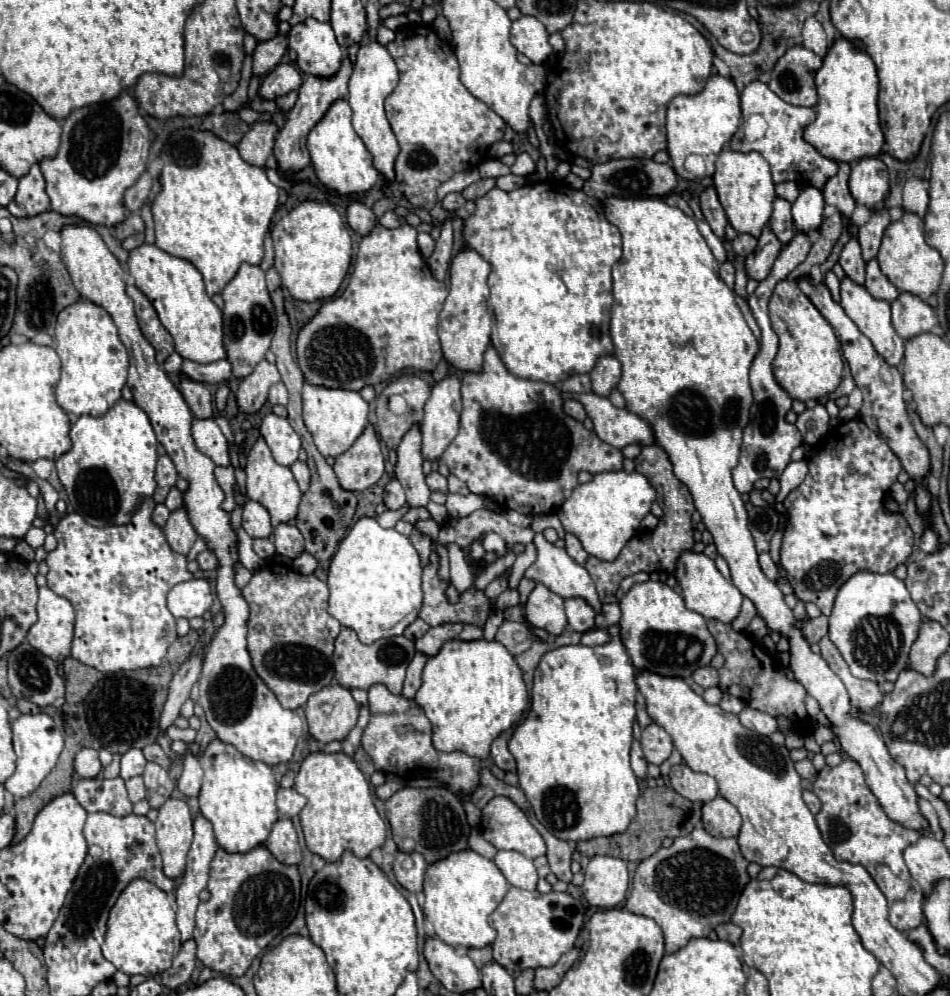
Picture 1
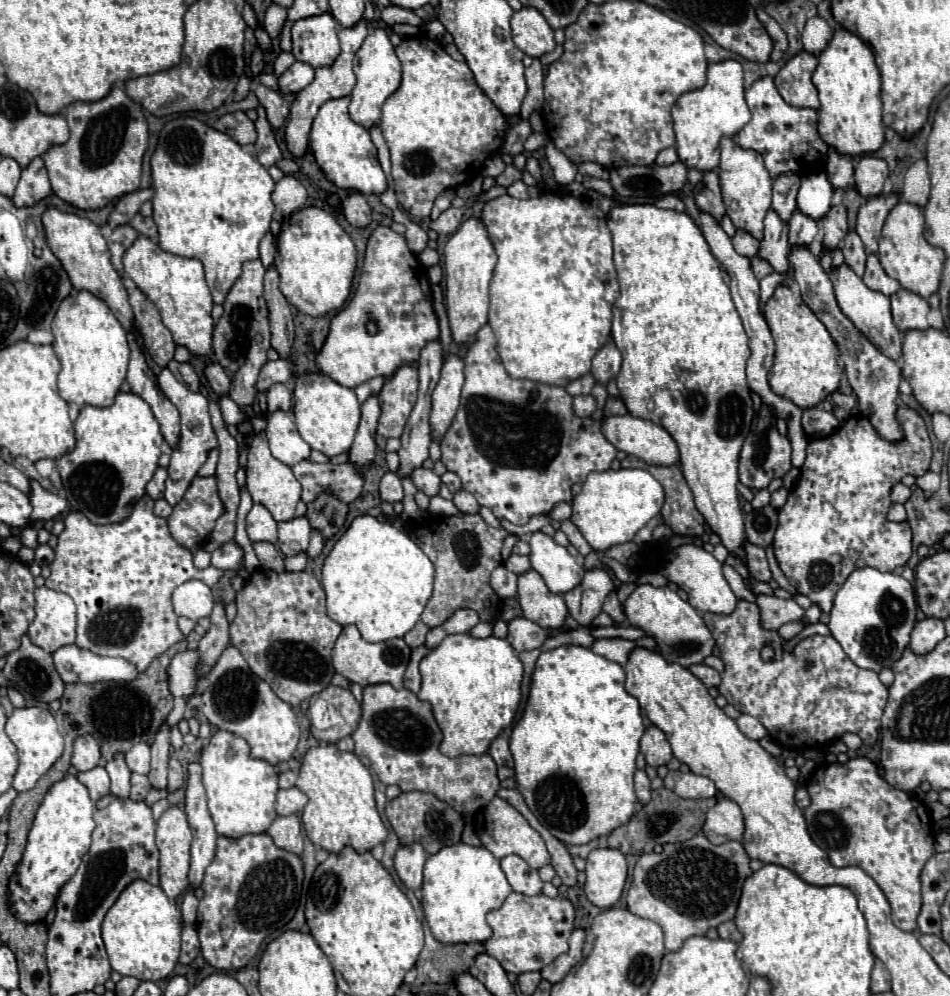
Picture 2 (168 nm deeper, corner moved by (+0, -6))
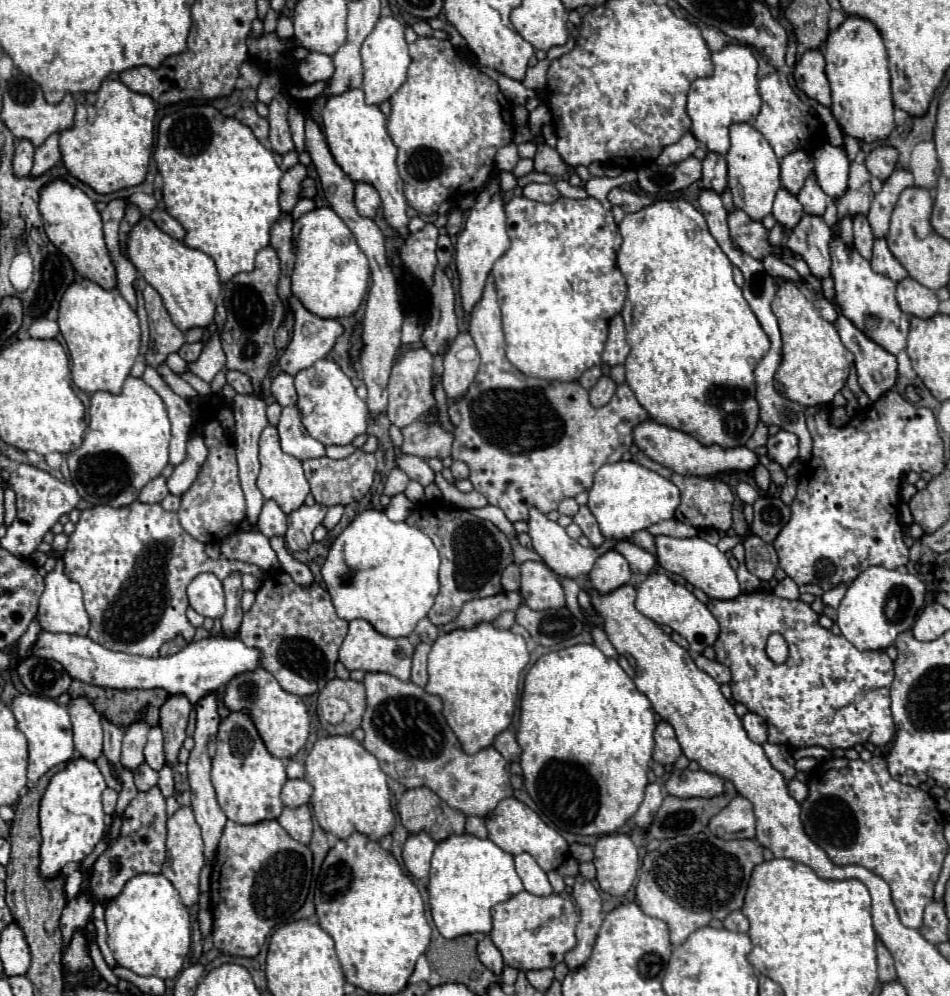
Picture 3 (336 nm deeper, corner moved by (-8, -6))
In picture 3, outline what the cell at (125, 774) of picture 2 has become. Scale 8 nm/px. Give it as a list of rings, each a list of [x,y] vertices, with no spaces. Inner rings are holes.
[[[134,723],[134,727],[130,727],[130,731],[126,731],[124,741],[122,741],[122,757],[120,757],[122,769],[136,771],[144,763],[142,749],[146,745],[148,729],[150,727],[146,727],[146,723]]]

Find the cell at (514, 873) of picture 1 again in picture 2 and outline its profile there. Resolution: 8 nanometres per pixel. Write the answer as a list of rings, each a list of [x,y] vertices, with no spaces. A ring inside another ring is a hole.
[[[508,855],[508,857],[500,859],[500,865],[516,893],[538,895],[542,891],[542,879],[538,877],[538,871],[532,869],[522,857]]]

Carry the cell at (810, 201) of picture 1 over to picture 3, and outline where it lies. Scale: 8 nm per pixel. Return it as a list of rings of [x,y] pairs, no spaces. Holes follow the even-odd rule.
[[[824,145],[814,153],[816,181],[830,199],[838,199],[846,193],[848,169],[850,169],[850,161],[842,147]]]

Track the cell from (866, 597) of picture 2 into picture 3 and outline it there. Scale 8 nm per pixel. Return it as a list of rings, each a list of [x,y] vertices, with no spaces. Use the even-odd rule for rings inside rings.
[[[868,567],[850,585],[838,607],[838,627],[842,635],[860,651],[886,651],[896,645],[896,637],[912,629],[916,613],[924,607],[926,585],[918,575],[890,571],[884,567]]]

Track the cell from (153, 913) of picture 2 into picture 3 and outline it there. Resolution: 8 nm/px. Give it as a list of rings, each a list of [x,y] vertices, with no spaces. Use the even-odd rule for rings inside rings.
[[[142,873],[130,879],[122,893],[106,907],[106,927],[108,947],[120,967],[136,975],[156,975],[160,979],[174,979],[182,971],[192,941],[190,915],[164,875]]]

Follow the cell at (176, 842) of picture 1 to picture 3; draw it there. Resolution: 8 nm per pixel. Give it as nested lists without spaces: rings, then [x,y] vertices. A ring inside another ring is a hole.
[[[180,807],[170,819],[168,819],[168,841],[166,841],[166,861],[162,865],[162,875],[176,887],[180,893],[180,899],[184,905],[198,903],[198,879],[200,871],[204,867],[204,845],[200,837],[200,827],[194,819],[194,813],[190,807]]]

